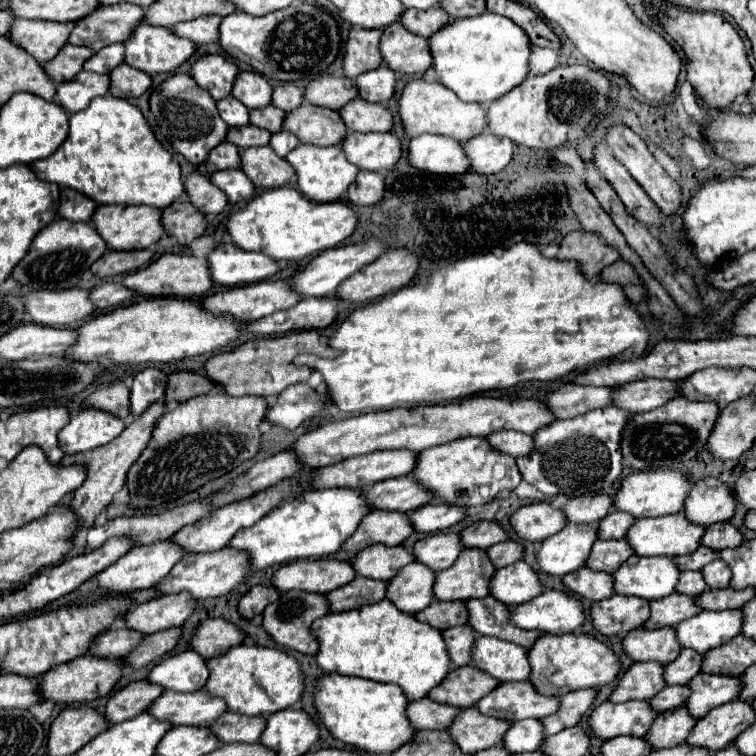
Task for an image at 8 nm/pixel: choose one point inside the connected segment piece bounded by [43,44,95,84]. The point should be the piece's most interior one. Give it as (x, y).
(68, 63)

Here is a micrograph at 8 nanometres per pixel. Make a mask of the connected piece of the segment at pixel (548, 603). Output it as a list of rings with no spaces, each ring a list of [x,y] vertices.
[[[547,590],[535,600],[511,608],[511,622],[525,630],[567,634],[581,630],[587,614],[581,600],[563,590]]]

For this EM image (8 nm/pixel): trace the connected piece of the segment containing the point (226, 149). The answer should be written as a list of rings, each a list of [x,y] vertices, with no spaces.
[[[223,142],[219,144],[219,148],[211,150],[209,162],[217,168],[217,170],[227,170],[227,168],[239,168],[241,166],[241,156],[239,156],[239,148],[235,144]]]

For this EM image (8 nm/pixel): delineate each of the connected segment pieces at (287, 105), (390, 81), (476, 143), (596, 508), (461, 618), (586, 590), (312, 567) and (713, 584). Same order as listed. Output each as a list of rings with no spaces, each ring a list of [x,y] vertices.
[[[279,84],[273,90],[273,102],[277,108],[283,108],[285,112],[291,112],[303,104],[305,96],[303,90],[297,88],[295,84]]]
[[[381,66],[373,72],[365,72],[361,76],[355,78],[355,84],[359,84],[359,96],[363,100],[369,100],[369,102],[389,102],[395,94],[395,86],[397,86],[397,74],[387,68],[387,66]]]
[[[483,132],[463,146],[471,160],[471,170],[481,176],[501,172],[511,162],[517,148],[513,140],[499,138],[491,132]]]
[[[579,496],[569,500],[563,506],[563,512],[567,516],[569,522],[577,522],[577,524],[595,524],[601,522],[603,516],[607,516],[607,512],[611,510],[613,498],[611,496]]]
[[[435,600],[431,606],[427,606],[423,612],[417,612],[415,616],[419,620],[431,624],[433,628],[447,630],[451,626],[467,624],[469,612],[467,612],[467,606],[463,602],[441,602],[441,600]]]
[[[581,568],[579,572],[571,572],[571,574],[563,576],[563,582],[571,590],[575,590],[579,596],[593,600],[593,602],[611,598],[615,594],[613,574],[593,570],[593,568]]]
[[[319,558],[319,560],[295,560],[281,566],[271,584],[279,588],[279,592],[287,590],[307,590],[307,592],[331,592],[341,584],[349,584],[355,578],[355,570],[351,562],[335,560],[335,558]]]
[[[721,558],[707,564],[701,572],[703,572],[709,588],[727,588],[729,582],[731,582],[731,570],[729,570],[727,564],[723,564]]]

